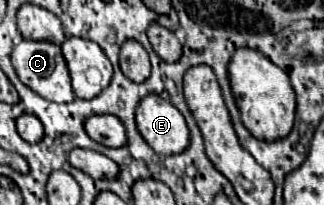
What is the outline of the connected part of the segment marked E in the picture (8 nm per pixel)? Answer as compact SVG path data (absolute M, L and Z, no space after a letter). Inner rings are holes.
M148 94L136 108L136 128L156 154L180 154L188 146L190 130L184 116L162 96Z

